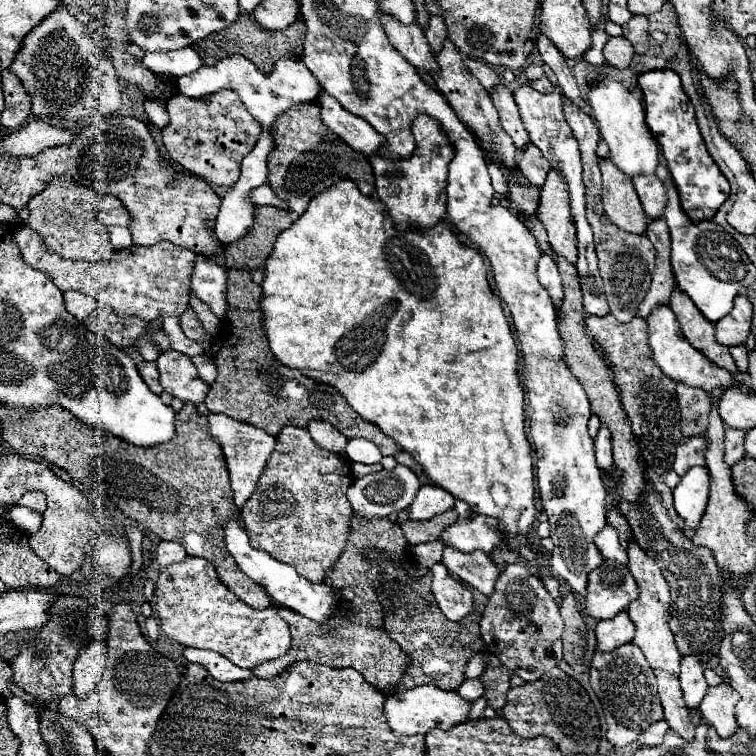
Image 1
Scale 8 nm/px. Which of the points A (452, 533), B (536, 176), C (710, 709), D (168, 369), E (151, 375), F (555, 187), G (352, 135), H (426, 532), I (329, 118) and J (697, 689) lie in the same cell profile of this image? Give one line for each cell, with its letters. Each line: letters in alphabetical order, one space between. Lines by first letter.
A
B
C
D
E
F
G I
H
J

